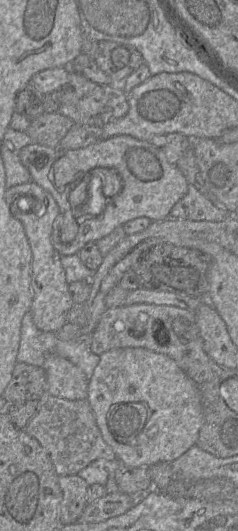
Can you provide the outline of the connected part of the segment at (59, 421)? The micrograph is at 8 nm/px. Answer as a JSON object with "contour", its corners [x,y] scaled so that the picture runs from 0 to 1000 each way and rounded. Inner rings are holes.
{"contour":[[[189,740],[164,751],[151,780],[101,810],[193,847],[248,896],[315,895],[408,864],[492,864],[479,849],[437,831],[361,751],[282,753]]]}

